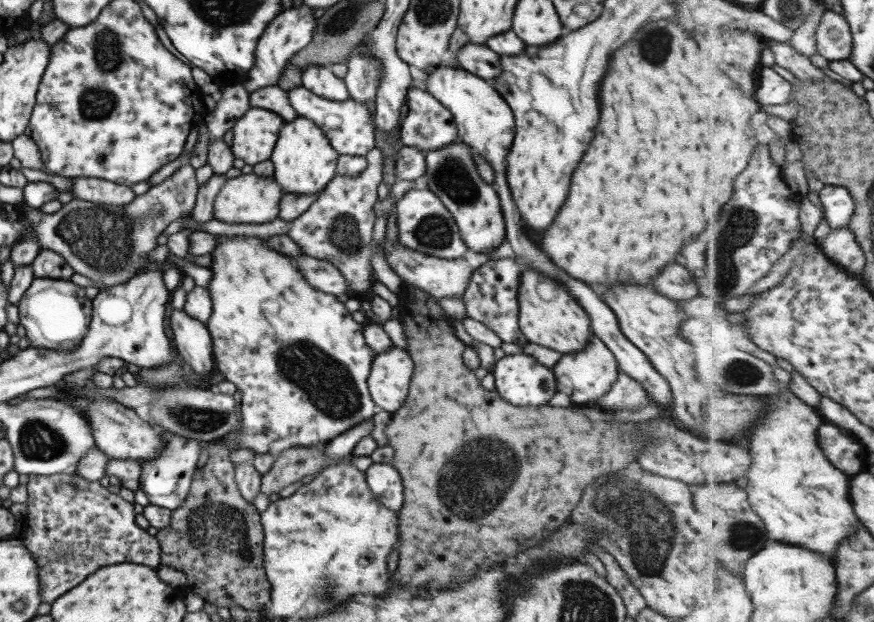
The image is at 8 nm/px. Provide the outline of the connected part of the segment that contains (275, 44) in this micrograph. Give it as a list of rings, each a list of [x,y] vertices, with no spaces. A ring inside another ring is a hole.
[[[303,3],[292,6],[280,12],[271,24],[268,24],[266,30],[259,36],[255,52],[256,61],[254,61],[254,67],[248,71],[249,79],[242,82],[249,93],[264,86],[276,85],[284,68],[290,65],[289,61],[312,40],[312,35],[316,30],[314,10]]]

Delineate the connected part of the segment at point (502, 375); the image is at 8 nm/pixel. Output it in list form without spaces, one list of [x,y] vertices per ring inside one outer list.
[[[523,352],[505,355],[496,361],[493,368],[495,390],[506,402],[514,406],[540,407],[548,405],[550,398],[557,393],[556,376],[552,370]]]

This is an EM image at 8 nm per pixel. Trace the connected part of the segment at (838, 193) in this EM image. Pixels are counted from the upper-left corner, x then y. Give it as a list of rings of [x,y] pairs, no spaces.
[[[828,185],[821,192],[825,216],[834,229],[851,227],[857,204],[848,188]]]

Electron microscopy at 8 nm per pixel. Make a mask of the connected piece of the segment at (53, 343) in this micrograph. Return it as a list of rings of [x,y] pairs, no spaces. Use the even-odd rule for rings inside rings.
[[[35,278],[17,303],[20,322],[26,330],[28,344],[34,348],[48,348],[58,352],[71,351],[80,346],[92,318],[93,300],[87,298],[84,287],[71,280]]]

